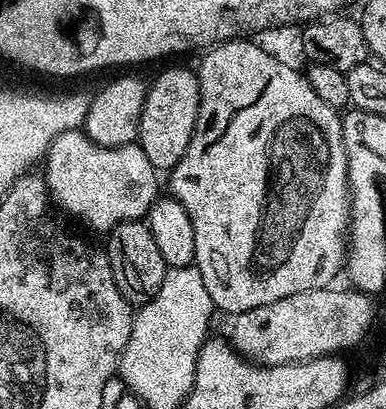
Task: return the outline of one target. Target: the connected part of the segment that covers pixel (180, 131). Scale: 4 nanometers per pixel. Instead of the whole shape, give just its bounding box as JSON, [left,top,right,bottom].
[136,67,201,172]

